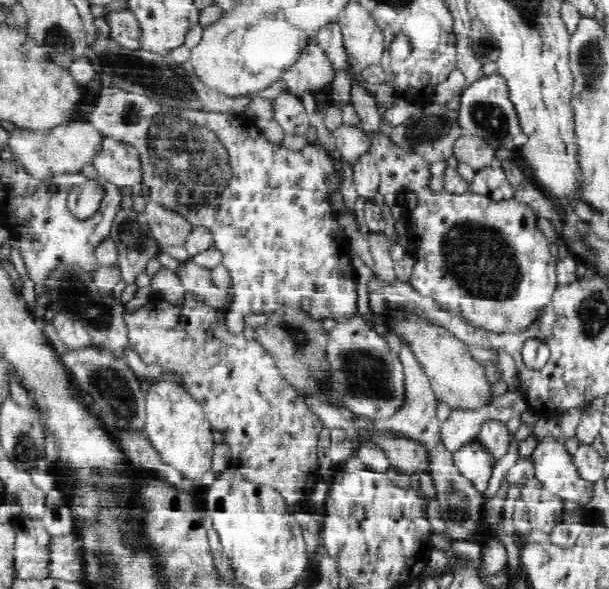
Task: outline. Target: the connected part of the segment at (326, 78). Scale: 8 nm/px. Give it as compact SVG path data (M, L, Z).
M312 42L303 50L299 62L281 78L290 93L300 97L312 94L316 98L327 95L335 83L335 75L338 75L338 68L332 64L329 54L318 42Z

